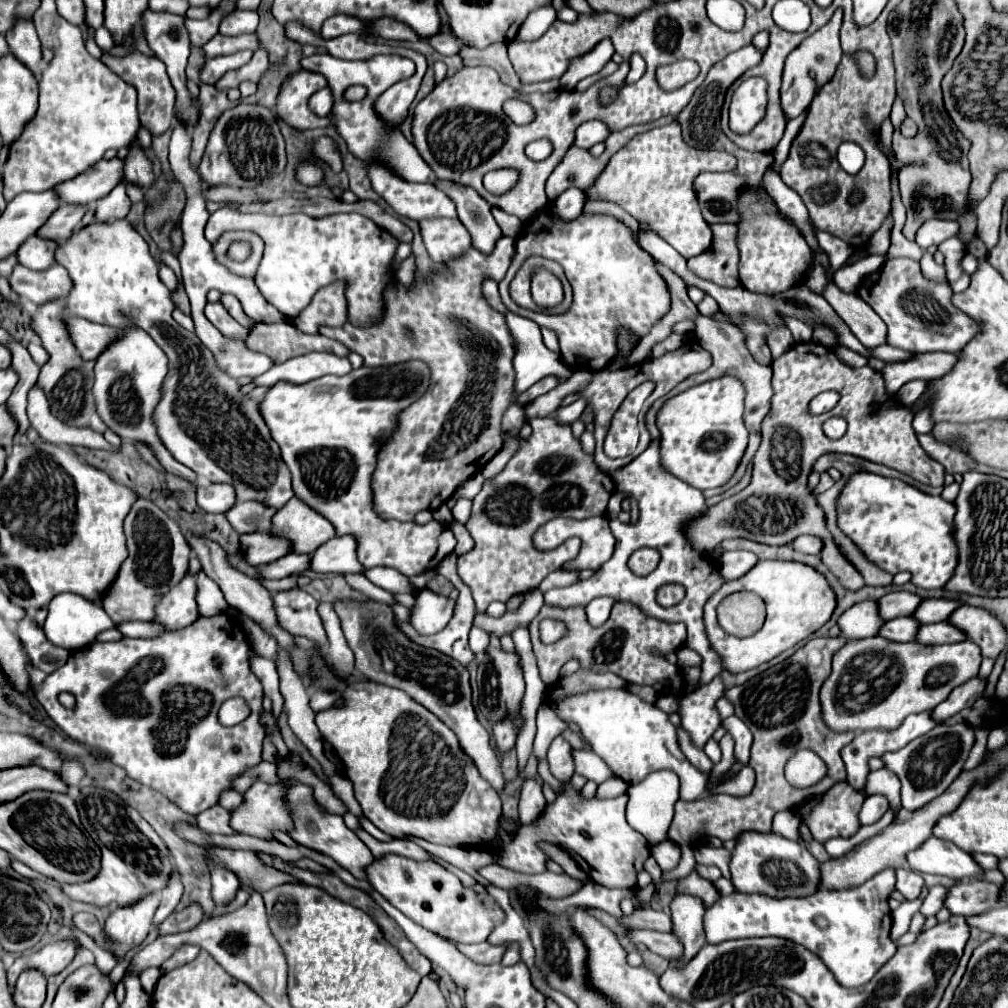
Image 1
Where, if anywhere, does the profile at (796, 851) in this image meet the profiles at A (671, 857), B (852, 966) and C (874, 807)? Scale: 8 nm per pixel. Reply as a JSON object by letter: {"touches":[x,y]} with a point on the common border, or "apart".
{"A":"apart","B":{"touches":[774,897]},"C":"apart"}

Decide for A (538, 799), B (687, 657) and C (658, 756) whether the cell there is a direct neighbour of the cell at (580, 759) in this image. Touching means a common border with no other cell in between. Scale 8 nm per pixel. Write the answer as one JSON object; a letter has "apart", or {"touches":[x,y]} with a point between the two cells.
{"A":"apart","B":"apart","C":{"touches":[604,761]}}

